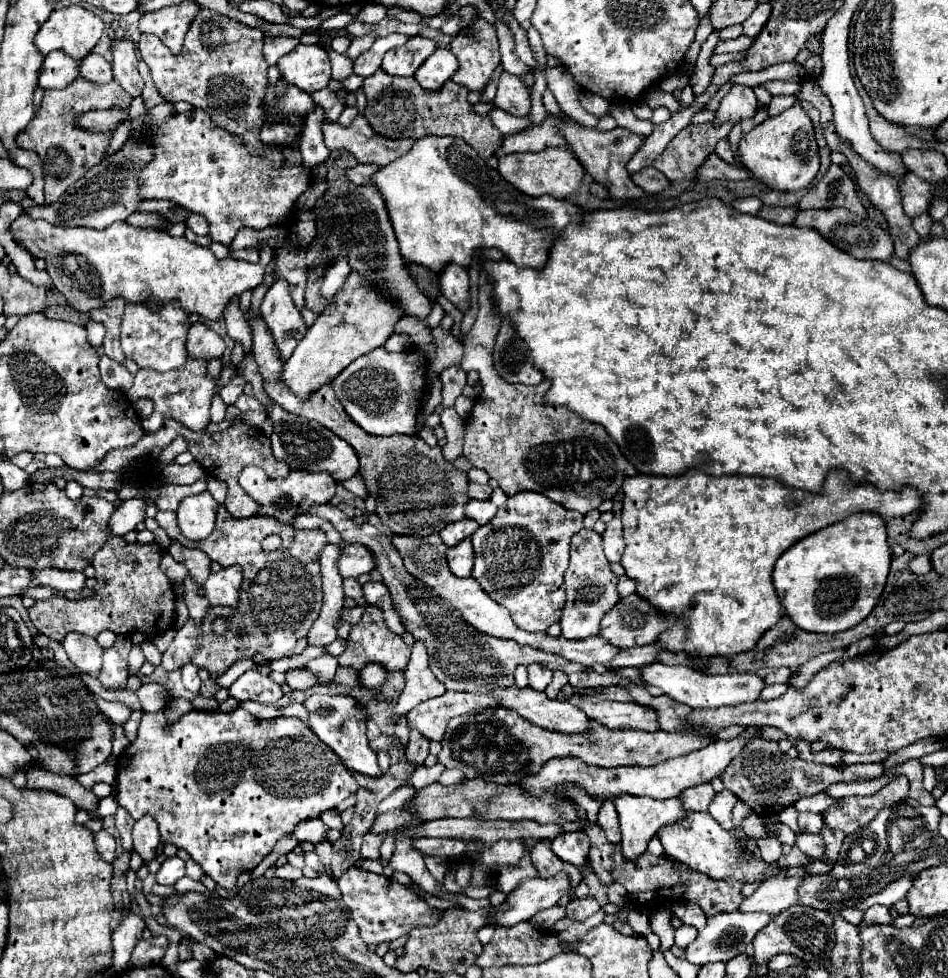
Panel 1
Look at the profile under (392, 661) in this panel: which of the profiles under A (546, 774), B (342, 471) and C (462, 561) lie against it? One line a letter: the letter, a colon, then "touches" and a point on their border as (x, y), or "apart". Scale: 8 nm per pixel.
A: apart
B: apart
C: apart

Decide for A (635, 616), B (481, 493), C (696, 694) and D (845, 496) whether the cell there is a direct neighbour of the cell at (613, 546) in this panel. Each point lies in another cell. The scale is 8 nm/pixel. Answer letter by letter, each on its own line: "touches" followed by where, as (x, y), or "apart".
A: apart
B: apart
C: apart
D: touches (623, 536)

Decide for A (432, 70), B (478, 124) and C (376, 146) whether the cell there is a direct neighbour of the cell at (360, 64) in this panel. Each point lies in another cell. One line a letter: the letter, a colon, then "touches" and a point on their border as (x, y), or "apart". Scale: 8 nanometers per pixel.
A: apart
B: touches (373, 73)
C: apart

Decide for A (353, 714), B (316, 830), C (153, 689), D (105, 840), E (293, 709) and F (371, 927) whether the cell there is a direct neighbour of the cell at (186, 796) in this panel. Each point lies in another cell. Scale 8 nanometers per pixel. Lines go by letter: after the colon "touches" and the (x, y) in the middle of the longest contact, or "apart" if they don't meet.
A: touches (328, 745)
B: touches (303, 821)
C: touches (153, 712)
D: apart
E: touches (294, 716)
F: apart

